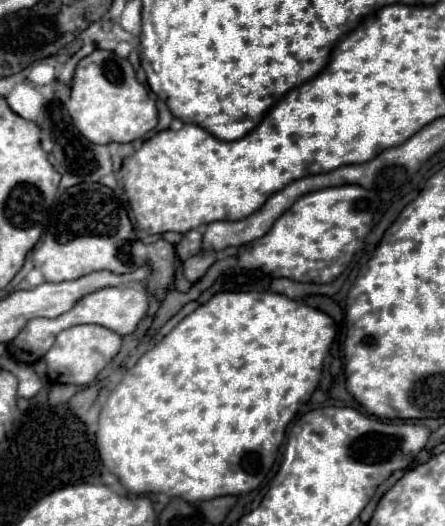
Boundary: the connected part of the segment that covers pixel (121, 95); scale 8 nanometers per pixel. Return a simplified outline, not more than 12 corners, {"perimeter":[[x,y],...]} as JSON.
{"perimeter":[[108,50],[78,62],[68,112],[94,144],[158,124],[132,64]]}

